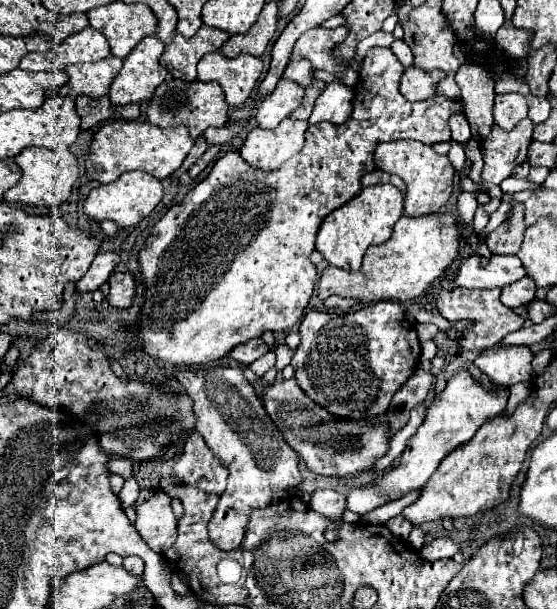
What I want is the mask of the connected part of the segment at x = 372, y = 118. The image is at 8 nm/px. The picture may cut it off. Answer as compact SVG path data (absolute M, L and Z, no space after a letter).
M390 48L370 50L362 60L358 82L352 88L356 94L352 100L352 116L342 124L322 122L310 126L300 154L278 170L254 170L238 150L220 156L208 178L196 184L184 196L182 204L172 206L148 236L140 252L140 268L148 288L146 304L138 332L126 332L122 340L128 344L140 340L144 344L142 352L164 362L194 366L228 356L238 344L262 336L268 330L290 330L302 318L318 278L316 266L310 262L318 226L330 212L360 194L360 178L376 168L376 146L398 138L410 138L430 146L446 142L450 140L450 114L464 112L458 98L436 96L422 102L408 102L398 90L402 72L404 68Z

